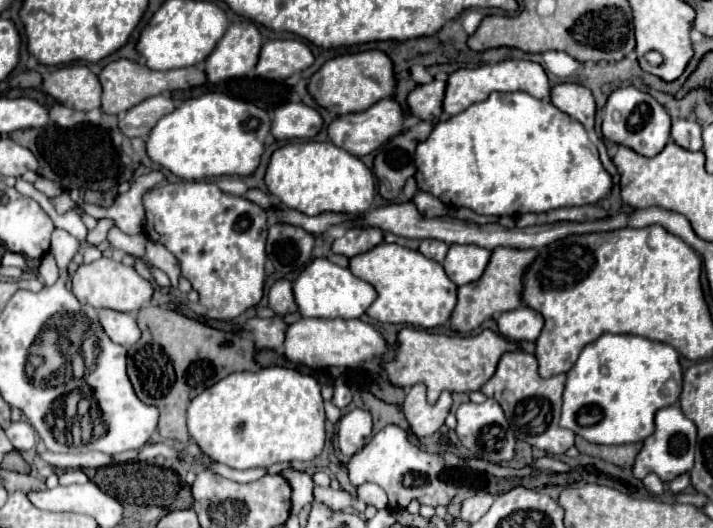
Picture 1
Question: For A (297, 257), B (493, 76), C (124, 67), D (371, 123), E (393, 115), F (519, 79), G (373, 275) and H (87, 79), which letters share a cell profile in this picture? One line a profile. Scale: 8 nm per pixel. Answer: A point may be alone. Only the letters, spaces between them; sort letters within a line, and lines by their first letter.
A
B F
C
D E
G
H

